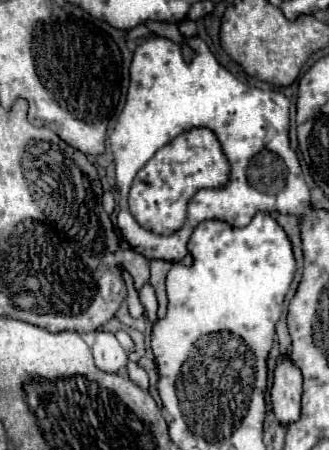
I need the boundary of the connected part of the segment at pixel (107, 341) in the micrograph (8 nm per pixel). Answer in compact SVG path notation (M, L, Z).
M96 331L96 343L92 345L96 367L106 373L120 373L128 365L128 353L122 349L114 333Z

